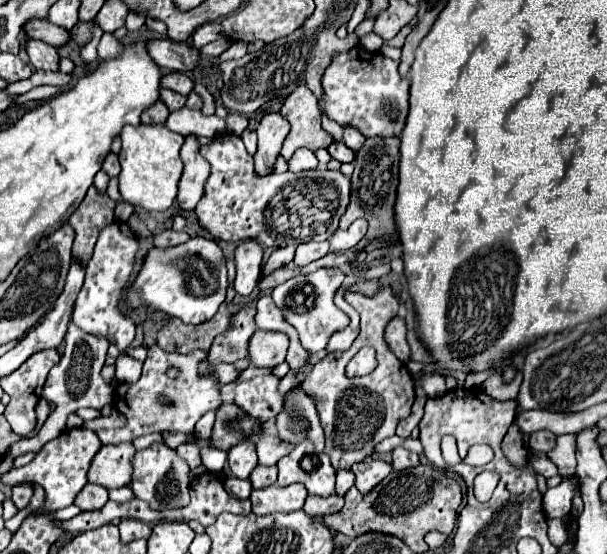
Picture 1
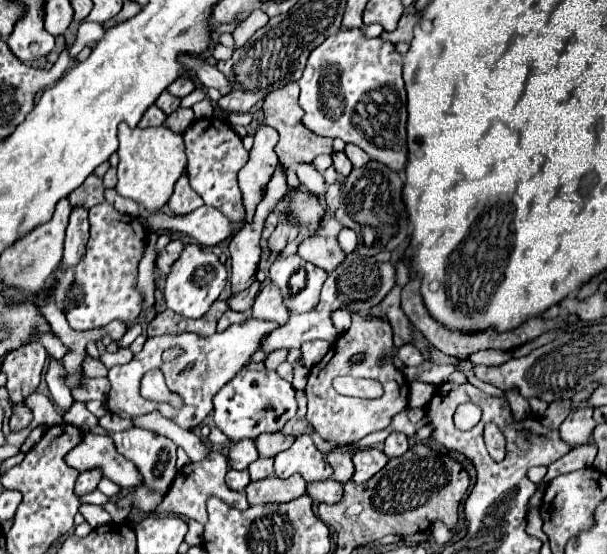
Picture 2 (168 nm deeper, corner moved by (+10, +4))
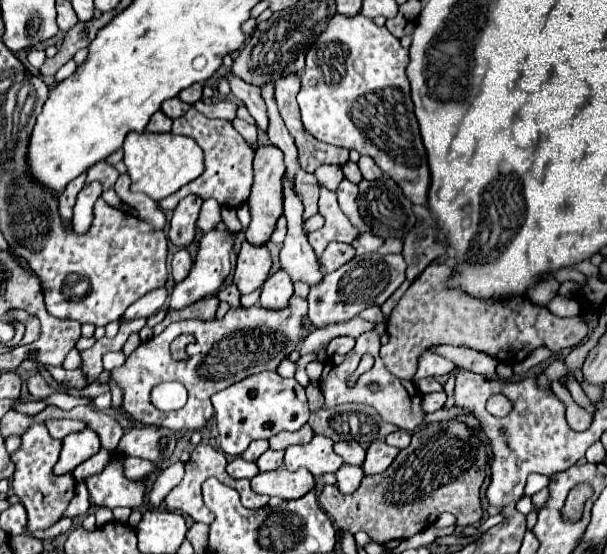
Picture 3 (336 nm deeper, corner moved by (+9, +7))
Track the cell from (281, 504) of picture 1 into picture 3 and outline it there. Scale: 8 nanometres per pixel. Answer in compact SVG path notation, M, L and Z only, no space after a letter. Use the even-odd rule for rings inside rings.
M287 468L261 472L251 480L251 488L257 494L277 496L277 498L301 498L315 488L315 478L307 468L299 468L297 472L289 472Z

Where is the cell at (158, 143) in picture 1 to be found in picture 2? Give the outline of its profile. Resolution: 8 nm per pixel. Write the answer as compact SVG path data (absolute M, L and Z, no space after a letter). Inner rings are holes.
M126 123L118 125L118 185L116 191L128 199L134 199L140 203L146 211L156 213L162 209L172 191L176 179L184 173L186 169L186 155L184 155L184 141L180 133L170 131L168 127L128 127Z

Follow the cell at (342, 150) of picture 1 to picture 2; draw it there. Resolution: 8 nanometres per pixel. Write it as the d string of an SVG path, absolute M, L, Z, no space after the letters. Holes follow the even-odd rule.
M334 151L332 153L332 161L334 161L334 169L340 173L340 175L348 175L348 171L352 171L352 163L350 159L342 153L342 151Z

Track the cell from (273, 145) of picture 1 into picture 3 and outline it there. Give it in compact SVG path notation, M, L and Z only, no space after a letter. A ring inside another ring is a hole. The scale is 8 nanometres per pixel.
M275 146L257 148L253 170L255 170L255 180L253 180L253 188L251 188L251 196L249 196L251 224L247 228L247 242L253 246L263 246L269 242L269 238L275 230L275 224L283 214L283 186L281 186L281 178L285 172L283 152Z

